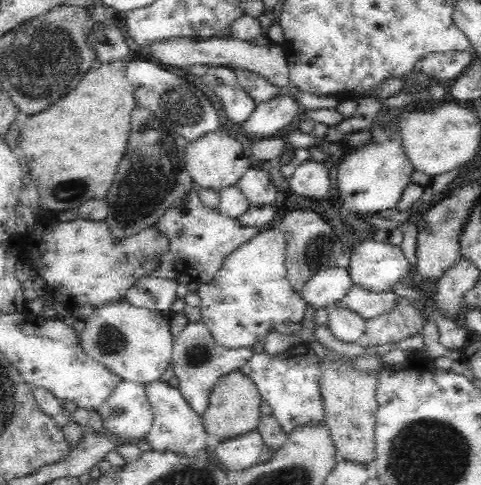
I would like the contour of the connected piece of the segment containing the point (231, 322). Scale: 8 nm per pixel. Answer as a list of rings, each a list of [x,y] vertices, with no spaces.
[[[276,226],[258,232],[248,242],[239,246],[224,259],[223,266],[214,276],[214,280],[197,287],[200,297],[199,309],[204,329],[213,339],[224,348],[250,347],[265,337],[275,324],[294,322],[298,324],[304,318],[308,304],[301,295],[293,292],[286,278],[285,268],[285,236]]]

